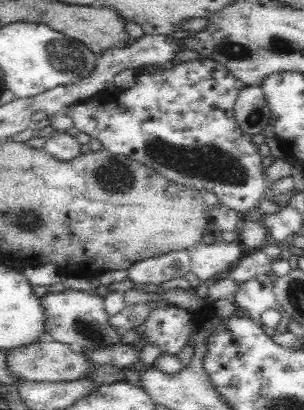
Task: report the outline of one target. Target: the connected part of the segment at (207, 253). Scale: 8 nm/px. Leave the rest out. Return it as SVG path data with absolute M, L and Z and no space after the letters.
M237 242L196 245L190 250L190 271L201 281L215 278L229 270L244 257L244 250Z

